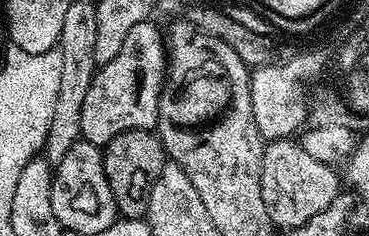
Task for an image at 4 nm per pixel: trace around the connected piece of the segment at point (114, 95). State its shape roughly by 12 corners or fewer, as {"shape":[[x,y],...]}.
{"shape":[[135,25],[100,65],[83,101],[81,139],[104,148],[153,131],[167,39]]}

